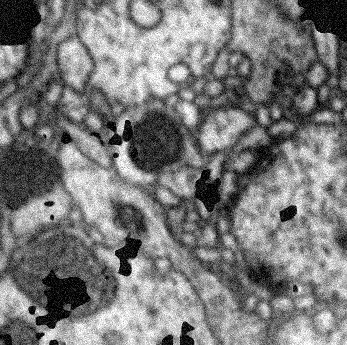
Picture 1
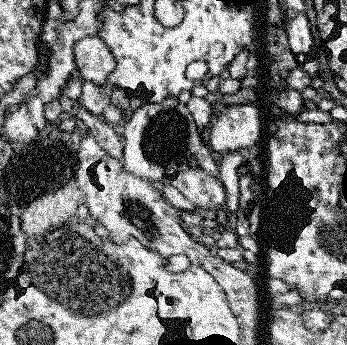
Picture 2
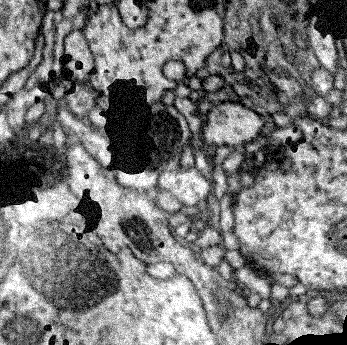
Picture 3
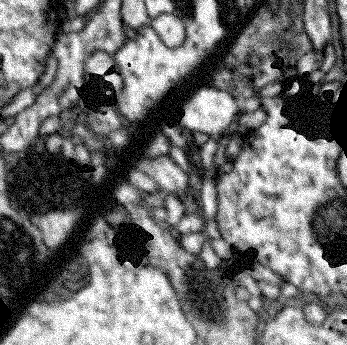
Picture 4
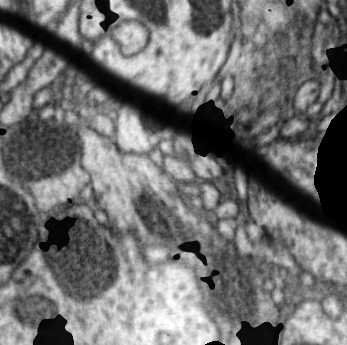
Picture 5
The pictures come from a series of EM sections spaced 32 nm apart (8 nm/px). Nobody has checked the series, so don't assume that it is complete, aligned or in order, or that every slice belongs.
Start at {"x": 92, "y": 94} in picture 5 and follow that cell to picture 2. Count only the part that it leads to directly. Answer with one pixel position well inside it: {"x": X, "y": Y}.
{"x": 112, "y": 115}

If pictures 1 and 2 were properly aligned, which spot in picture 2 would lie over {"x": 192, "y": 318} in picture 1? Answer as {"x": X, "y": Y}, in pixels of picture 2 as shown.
{"x": 214, "y": 303}

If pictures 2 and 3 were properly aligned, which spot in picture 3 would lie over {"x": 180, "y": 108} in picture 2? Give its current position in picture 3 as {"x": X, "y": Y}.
{"x": 169, "y": 107}

